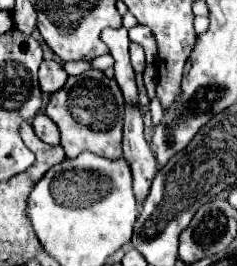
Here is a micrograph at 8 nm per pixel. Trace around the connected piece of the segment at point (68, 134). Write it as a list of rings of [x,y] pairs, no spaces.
[[[87,70],[81,76],[69,76],[65,86],[51,94],[45,114],[57,124],[67,158],[75,158],[85,150],[109,160],[121,158],[125,100],[115,78],[107,78],[105,72]]]

